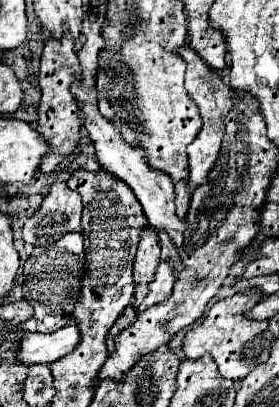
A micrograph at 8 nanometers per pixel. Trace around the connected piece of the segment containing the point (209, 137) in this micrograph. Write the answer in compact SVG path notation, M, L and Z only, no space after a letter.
M182 47L180 55L188 63L188 69L186 69L188 97L198 105L200 117L204 121L202 131L188 145L188 165L190 165L190 183L188 183L188 187L190 187L190 191L194 191L200 185L208 183L208 173L216 165L216 159L220 155L220 145L222 145L222 137L224 137L224 121L228 117L228 111L232 109L232 91L230 91L230 85L226 85L224 79L214 69L210 69L190 47Z

